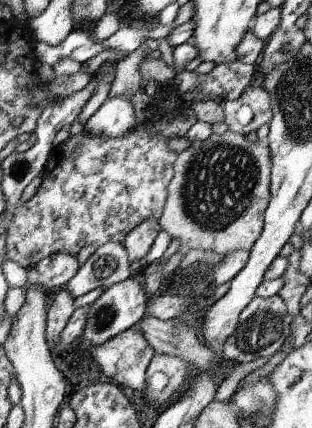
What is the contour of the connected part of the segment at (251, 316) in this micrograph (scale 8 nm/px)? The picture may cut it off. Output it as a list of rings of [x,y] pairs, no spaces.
[[[279,294],[270,298],[254,297],[251,304],[240,313],[239,328],[224,344],[224,358],[242,363],[260,357],[272,357],[291,336],[290,324],[292,315]]]

